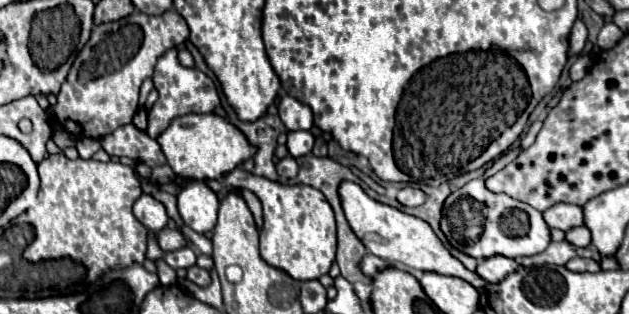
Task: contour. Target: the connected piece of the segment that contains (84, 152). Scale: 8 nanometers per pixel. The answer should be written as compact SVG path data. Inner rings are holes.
M78 139L76 148L79 157L82 159L90 159L101 148L99 140L97 139Z

